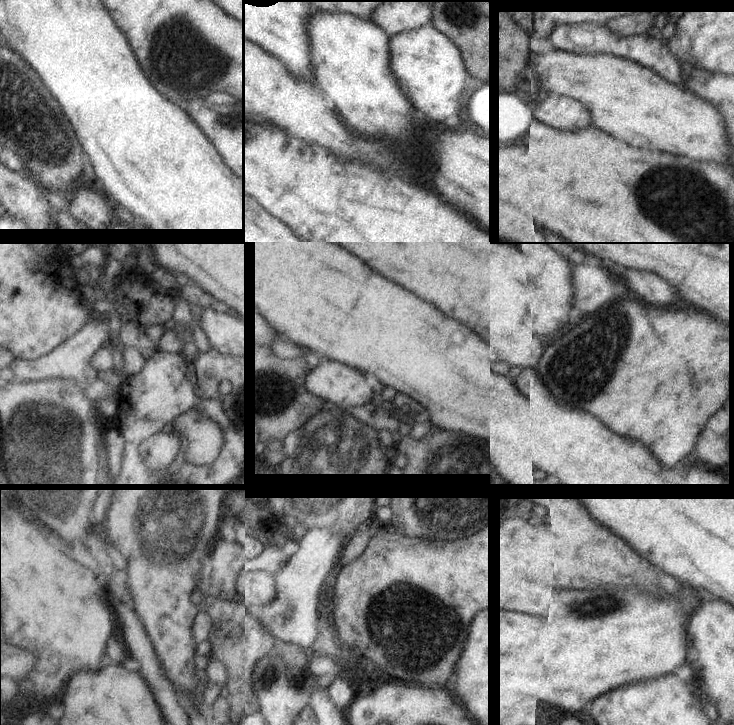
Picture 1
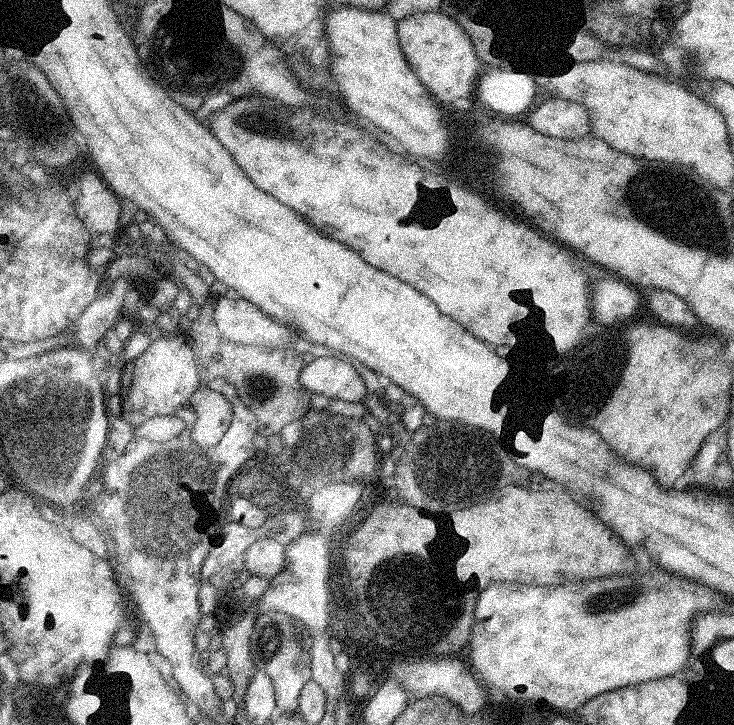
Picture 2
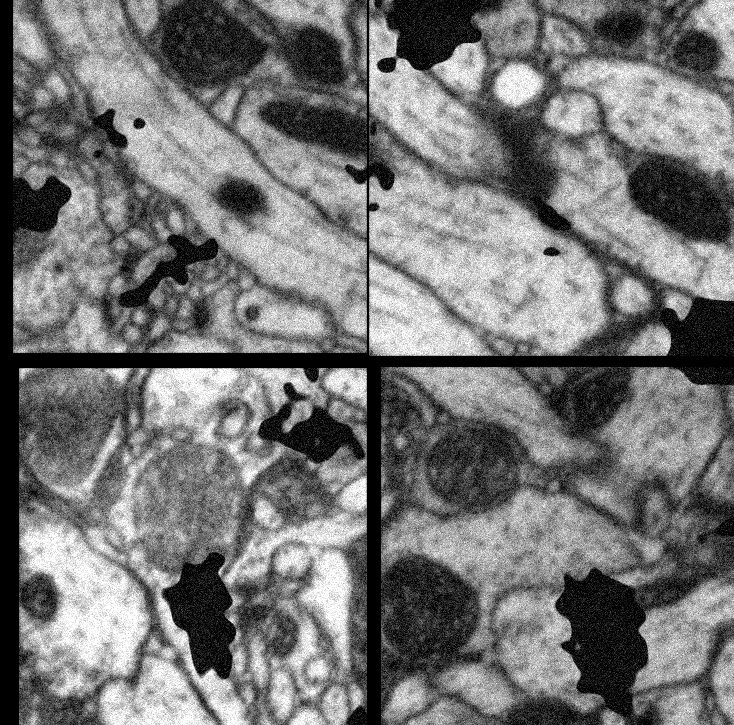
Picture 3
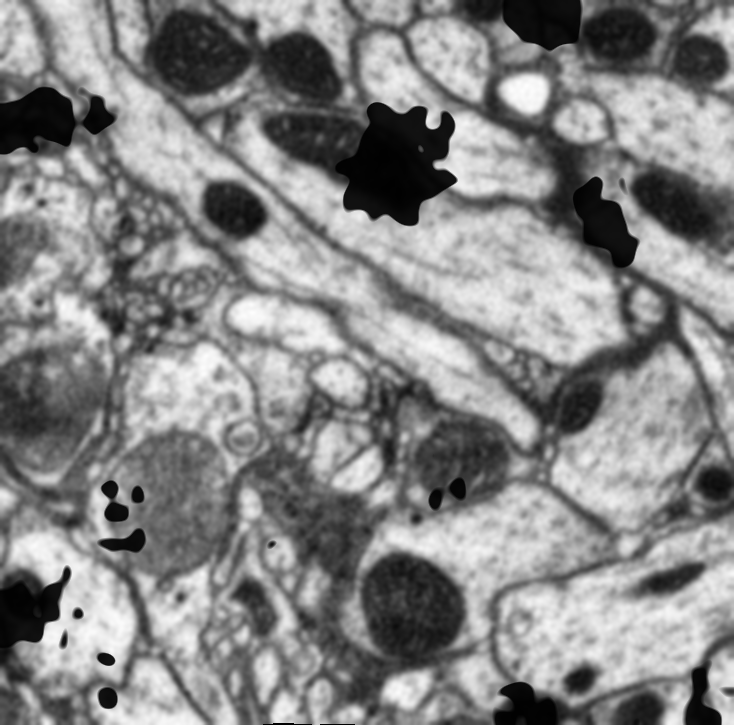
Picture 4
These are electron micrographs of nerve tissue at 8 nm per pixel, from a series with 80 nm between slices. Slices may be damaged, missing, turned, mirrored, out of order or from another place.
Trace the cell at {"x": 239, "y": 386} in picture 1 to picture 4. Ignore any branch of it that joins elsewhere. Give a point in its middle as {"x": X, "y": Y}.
{"x": 281, "y": 378}

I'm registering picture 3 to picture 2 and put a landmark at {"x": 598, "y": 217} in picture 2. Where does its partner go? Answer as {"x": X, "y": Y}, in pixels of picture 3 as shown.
{"x": 600, "y": 210}

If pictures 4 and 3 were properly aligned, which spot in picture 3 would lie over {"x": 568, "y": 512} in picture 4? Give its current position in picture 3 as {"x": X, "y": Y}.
{"x": 582, "y": 516}

